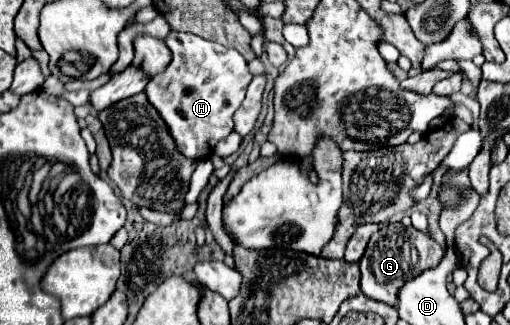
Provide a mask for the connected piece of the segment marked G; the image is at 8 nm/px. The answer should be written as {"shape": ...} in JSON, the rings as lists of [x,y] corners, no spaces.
{"shape":[[[388,224],[382,226],[368,242],[364,256],[360,258],[360,272],[362,272],[362,294],[390,304],[398,308],[398,292],[400,288],[408,282],[414,280],[420,272],[436,268],[444,256],[444,250],[436,240],[432,240],[428,234],[416,230],[416,228],[406,228],[402,224]]]}

